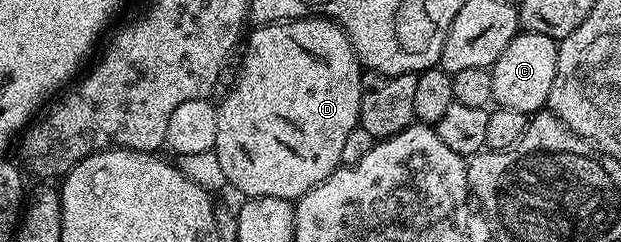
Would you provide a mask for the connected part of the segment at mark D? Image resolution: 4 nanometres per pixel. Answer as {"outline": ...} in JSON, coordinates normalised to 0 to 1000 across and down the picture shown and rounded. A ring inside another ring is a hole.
{"outline":[[[517,74],[519,83],[454,83],[449,99],[441,99],[443,91],[422,91],[414,103],[415,120],[401,149],[395,169],[396,182],[396,236],[390,248],[390,285],[383,298],[383,335],[370,364],[370,384],[359,405],[356,421],[349,434],[349,488],[351,488],[351,533],[348,537],[348,570],[343,624],[349,632],[351,661],[357,678],[357,694],[364,715],[366,731],[372,748],[375,740],[390,777],[404,777],[401,789],[409,802],[469,802],[467,793],[478,798],[481,785],[498,785],[506,773],[506,764],[515,756],[523,727],[530,727],[539,694],[546,690],[552,674],[554,649],[551,649],[551,624],[557,612],[557,591],[564,579],[564,558],[570,545],[570,525],[575,533],[580,512],[580,483],[583,471],[583,306],[586,293],[586,269],[576,240],[575,215],[570,211],[570,194],[564,186],[564,153],[557,145],[557,132],[551,120],[549,99],[539,91],[531,74]]]}

